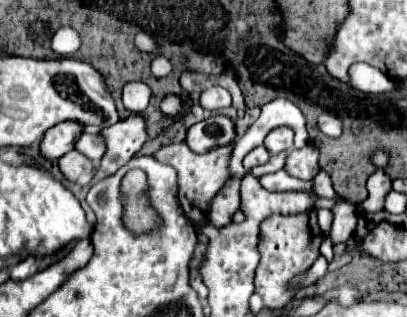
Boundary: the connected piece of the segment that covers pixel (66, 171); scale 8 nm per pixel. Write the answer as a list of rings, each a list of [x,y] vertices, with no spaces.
[[[73,149],[73,151],[65,153],[65,155],[59,159],[59,167],[61,167],[61,171],[63,171],[63,175],[65,175],[67,179],[77,181],[79,175],[83,173],[83,169],[85,169],[85,167],[93,167],[93,165],[91,165],[91,161],[89,161],[83,153],[79,153],[77,149]]]

